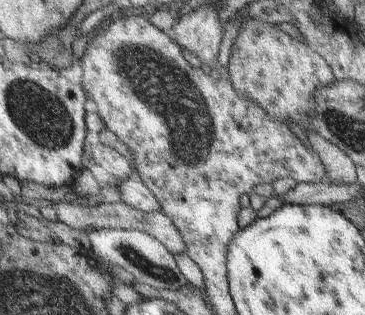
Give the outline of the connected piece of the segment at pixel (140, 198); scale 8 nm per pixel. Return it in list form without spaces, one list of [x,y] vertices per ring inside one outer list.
[[[137,172],[132,177],[118,183],[119,196],[121,201],[127,202],[129,206],[134,206],[143,212],[155,212],[163,210],[161,202],[143,182],[141,175]]]

